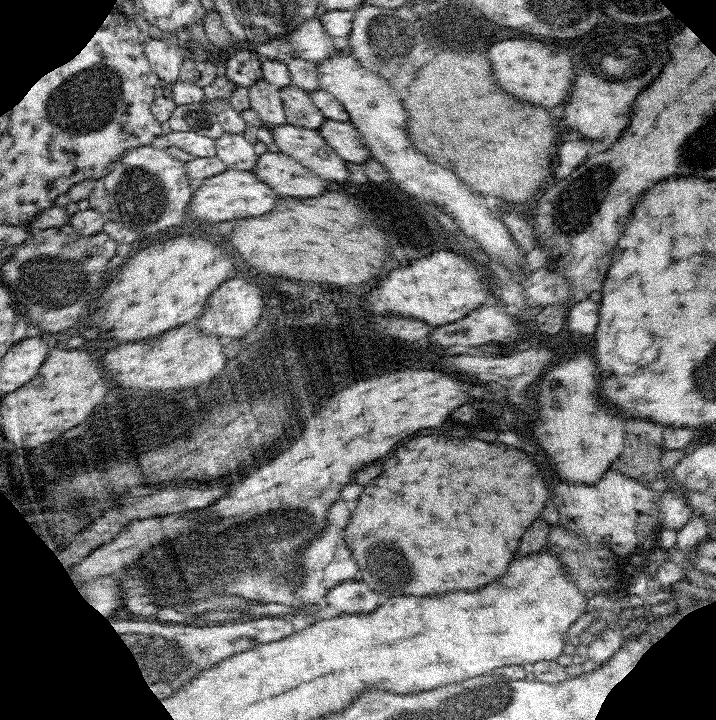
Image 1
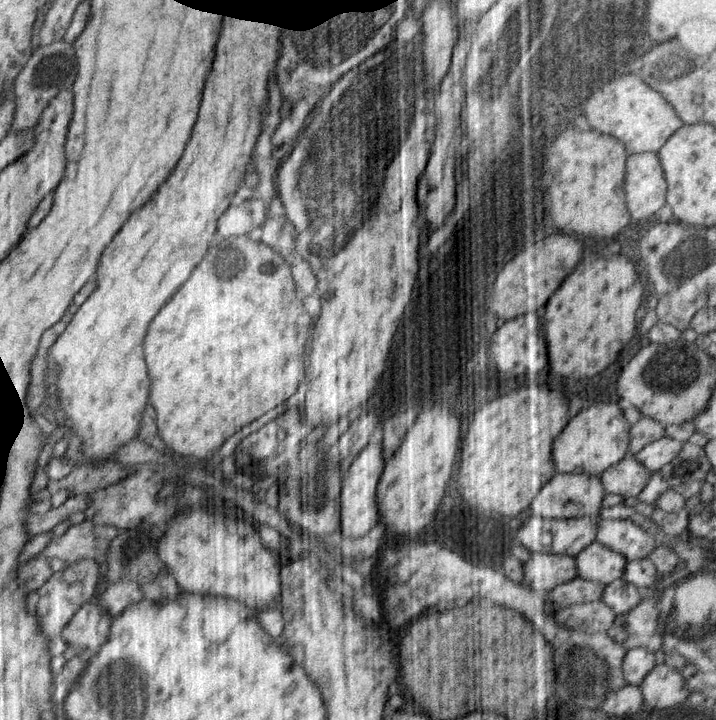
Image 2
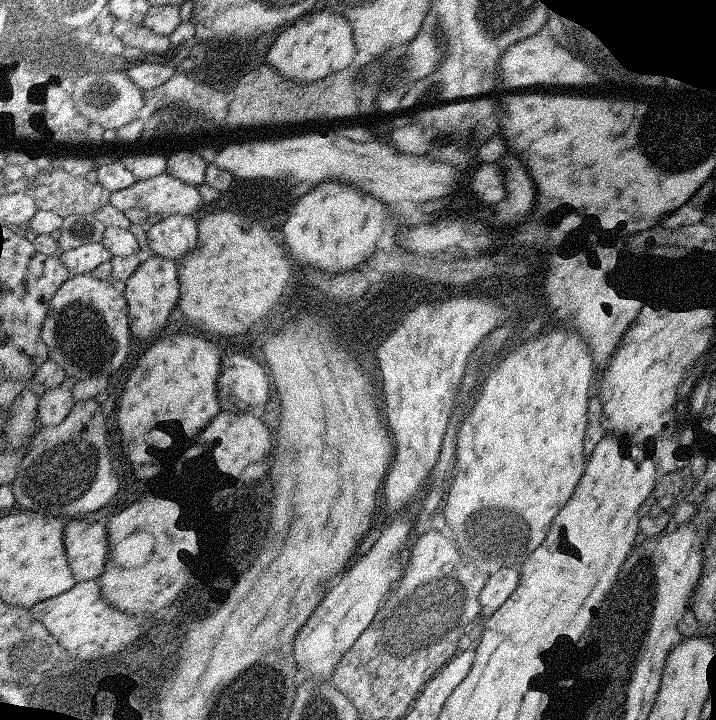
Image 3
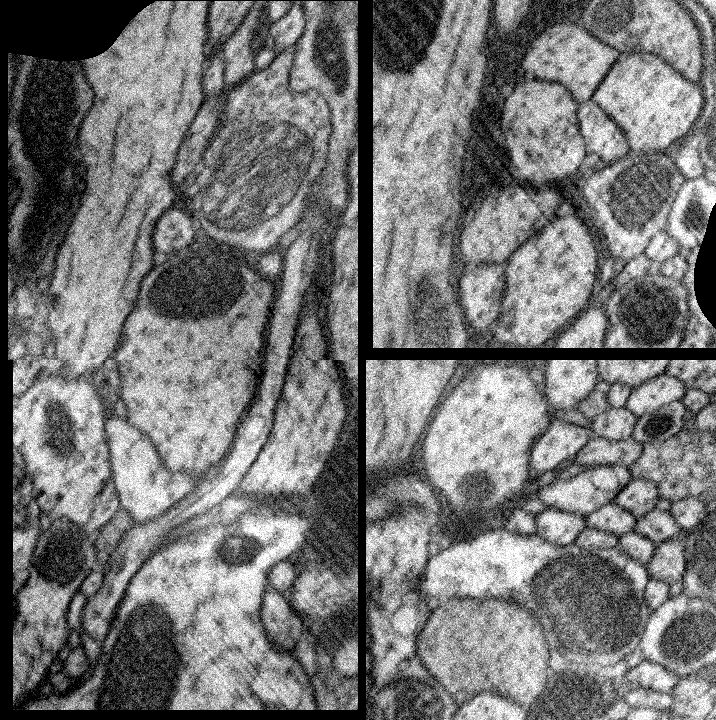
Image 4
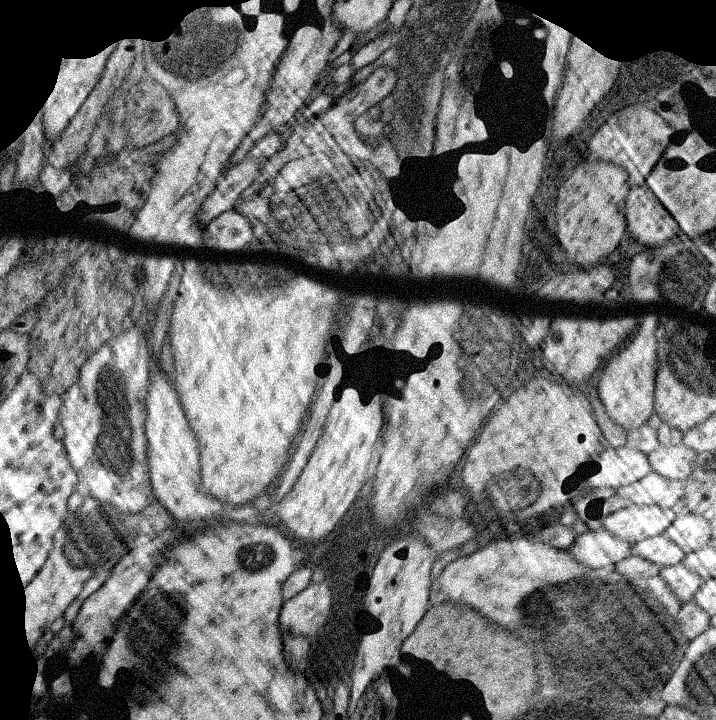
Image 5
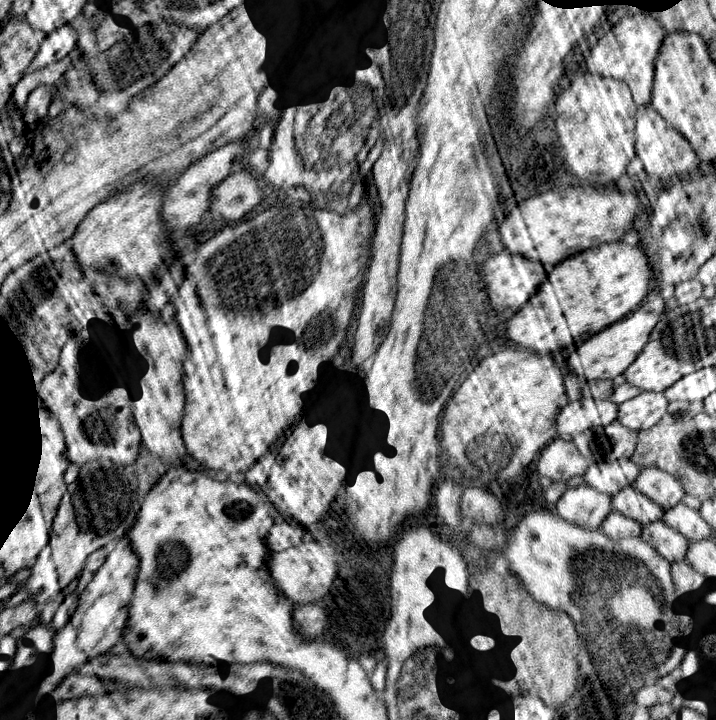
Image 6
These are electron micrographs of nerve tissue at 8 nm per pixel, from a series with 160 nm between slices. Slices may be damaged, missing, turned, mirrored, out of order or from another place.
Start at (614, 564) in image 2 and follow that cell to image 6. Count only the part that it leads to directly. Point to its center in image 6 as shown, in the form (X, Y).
(634, 505)

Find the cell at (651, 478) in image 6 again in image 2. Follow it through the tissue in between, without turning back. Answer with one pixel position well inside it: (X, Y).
(629, 540)

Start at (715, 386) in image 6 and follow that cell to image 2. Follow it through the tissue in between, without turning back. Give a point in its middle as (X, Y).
(656, 457)

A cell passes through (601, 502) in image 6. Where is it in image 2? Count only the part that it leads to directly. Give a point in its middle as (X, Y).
(544, 572)

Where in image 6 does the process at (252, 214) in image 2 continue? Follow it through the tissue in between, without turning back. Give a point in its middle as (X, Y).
(240, 195)

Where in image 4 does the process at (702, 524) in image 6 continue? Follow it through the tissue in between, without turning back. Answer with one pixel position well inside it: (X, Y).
(660, 527)

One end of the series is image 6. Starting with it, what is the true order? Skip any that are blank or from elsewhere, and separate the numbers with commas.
6, 5, 4, 3, 1, 2

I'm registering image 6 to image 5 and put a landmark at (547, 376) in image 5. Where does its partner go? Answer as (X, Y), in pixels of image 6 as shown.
(514, 344)

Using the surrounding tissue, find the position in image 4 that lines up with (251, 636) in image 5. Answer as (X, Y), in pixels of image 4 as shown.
(229, 634)

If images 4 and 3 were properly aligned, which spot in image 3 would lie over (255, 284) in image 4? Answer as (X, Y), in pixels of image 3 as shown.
(446, 513)

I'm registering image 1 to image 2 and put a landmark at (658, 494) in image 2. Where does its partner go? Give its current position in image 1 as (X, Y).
(224, 122)

